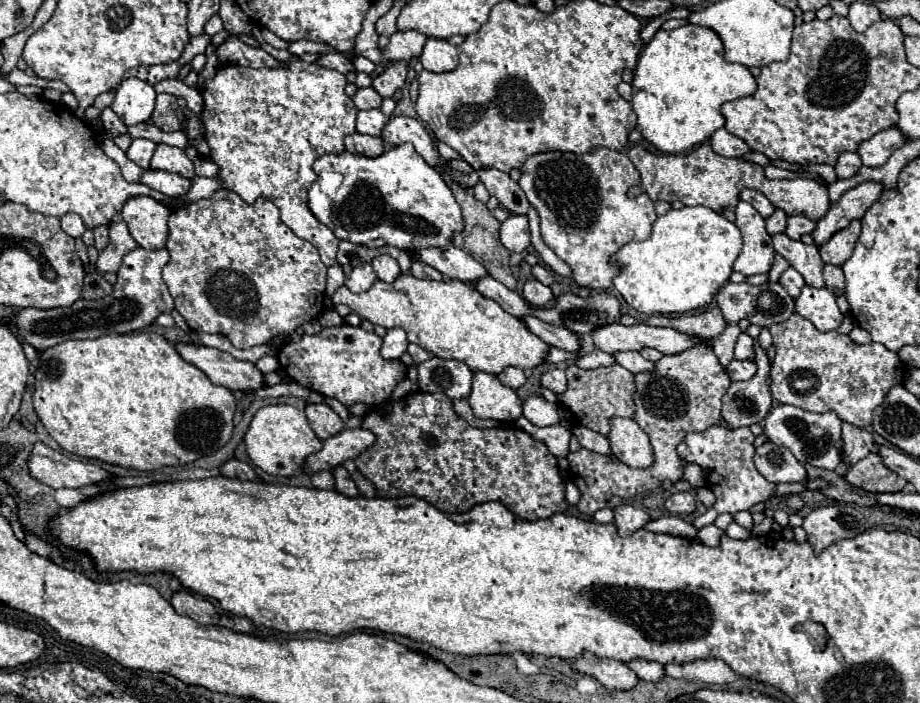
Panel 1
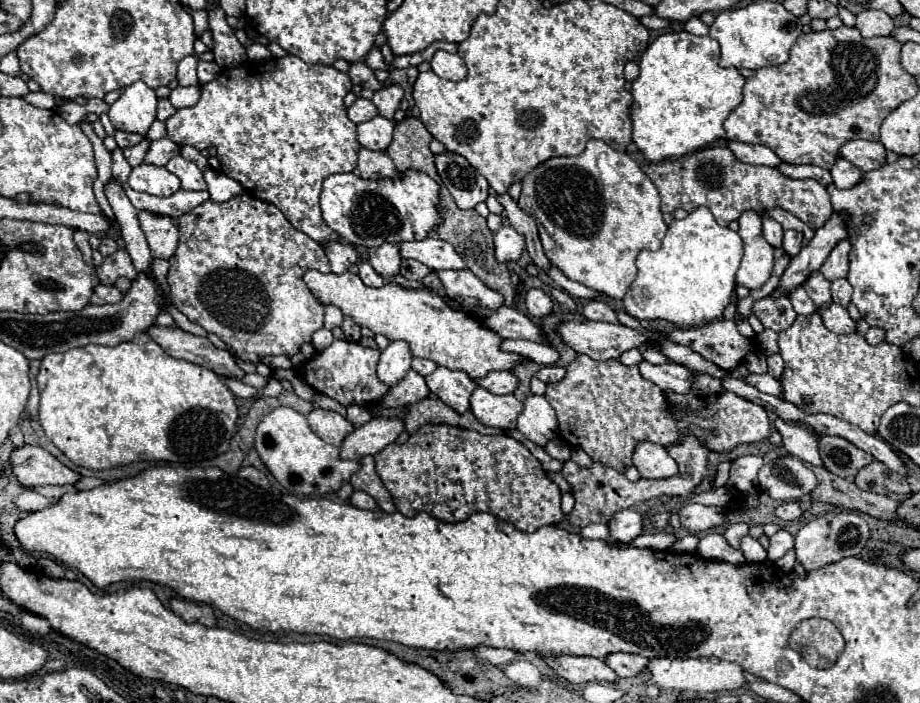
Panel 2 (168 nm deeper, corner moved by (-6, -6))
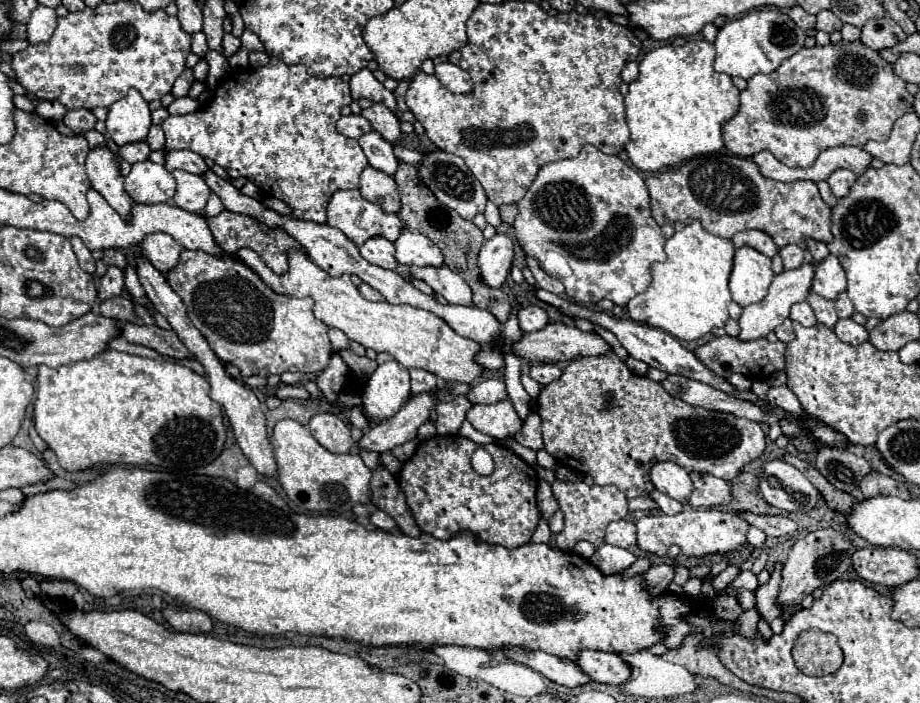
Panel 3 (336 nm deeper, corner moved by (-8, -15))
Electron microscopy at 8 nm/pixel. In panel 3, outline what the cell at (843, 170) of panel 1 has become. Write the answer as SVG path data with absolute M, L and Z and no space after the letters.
M837 169L837 171L827 179L827 183L831 185L833 195L835 195L837 199L841 199L841 197L847 195L847 191L853 187L855 179L857 179L857 177L855 177L849 169Z

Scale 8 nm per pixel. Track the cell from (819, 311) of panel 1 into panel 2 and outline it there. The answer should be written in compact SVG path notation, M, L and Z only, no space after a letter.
M829 304L819 308L819 314L823 318L823 324L827 330L835 332L835 334L849 334L857 330L855 320L849 316L849 312L841 306L841 304Z

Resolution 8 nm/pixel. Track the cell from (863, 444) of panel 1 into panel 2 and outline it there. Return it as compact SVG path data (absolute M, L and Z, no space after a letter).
M821 436L819 438L819 454L823 460L823 466L841 476L841 478L853 478L863 466L873 462L871 454L865 454L861 448L853 446L845 438L837 436Z

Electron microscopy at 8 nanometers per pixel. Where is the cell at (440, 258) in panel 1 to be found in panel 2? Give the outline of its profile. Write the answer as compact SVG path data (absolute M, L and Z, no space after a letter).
M427 236L423 240L411 240L399 244L401 258L413 258L431 270L461 270L465 262L453 250L453 246L437 236Z

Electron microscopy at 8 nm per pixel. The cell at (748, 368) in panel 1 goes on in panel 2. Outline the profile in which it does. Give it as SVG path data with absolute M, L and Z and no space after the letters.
M749 374L745 378L745 382L749 382L751 386L757 386L757 390L761 390L761 392L775 394L775 396L783 396L781 382L775 380L773 376L769 376L769 374Z

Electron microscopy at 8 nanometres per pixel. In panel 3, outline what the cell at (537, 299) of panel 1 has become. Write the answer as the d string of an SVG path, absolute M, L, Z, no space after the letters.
M529 305L529 307L523 307L519 311L519 325L525 333L531 333L531 331L539 331L543 329L545 325L549 323L549 317L547 317L547 311L537 307L537 305Z

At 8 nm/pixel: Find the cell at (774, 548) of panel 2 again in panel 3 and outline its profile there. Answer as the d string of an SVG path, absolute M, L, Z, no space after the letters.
M775 561L773 563L773 571L771 571L771 579L755 591L757 611L771 625L773 633L779 633L783 629L783 623L785 623L783 621L783 611L775 603L775 599L779 597L779 579L783 577L781 575L781 569L783 569L783 563L781 561Z

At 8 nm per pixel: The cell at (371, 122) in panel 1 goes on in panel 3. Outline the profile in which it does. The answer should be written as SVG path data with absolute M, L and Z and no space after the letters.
M369 131L365 135L359 137L359 145L363 149L363 153L367 155L367 161L371 167L393 175L397 171L397 157L393 153L393 145L387 143L387 139L383 139L377 131Z

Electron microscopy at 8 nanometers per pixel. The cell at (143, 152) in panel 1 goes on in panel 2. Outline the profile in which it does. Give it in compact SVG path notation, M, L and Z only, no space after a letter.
M161 138L161 140L155 140L151 142L149 146L149 152L145 156L143 162L149 162L149 164L157 164L157 166L165 166L169 162L169 158L177 156L181 152L181 146L175 144L173 140L169 138Z

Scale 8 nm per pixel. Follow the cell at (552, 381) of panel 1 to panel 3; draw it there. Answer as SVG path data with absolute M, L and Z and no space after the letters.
M537 363L537 365L531 367L529 375L531 375L535 381L539 381L541 385L549 385L549 383L553 383L555 379L559 379L561 369L559 369L557 365L553 365L553 363Z

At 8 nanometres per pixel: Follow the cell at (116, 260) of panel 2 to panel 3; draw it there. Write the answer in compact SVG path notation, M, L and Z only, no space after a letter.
M109 267L107 273L99 281L99 299L105 301L105 299L111 299L111 297L117 297L117 295L123 293L123 287L125 287L123 269Z

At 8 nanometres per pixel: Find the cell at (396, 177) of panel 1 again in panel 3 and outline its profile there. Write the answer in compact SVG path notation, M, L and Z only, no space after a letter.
M341 189L341 191L333 193L333 197L329 199L329 205L327 205L327 225L341 229L355 245L363 245L367 239L371 239L375 235L383 235L385 239L395 243L395 239L405 229L405 225L397 213L385 213L377 203L363 199L357 189L351 189L351 191Z

